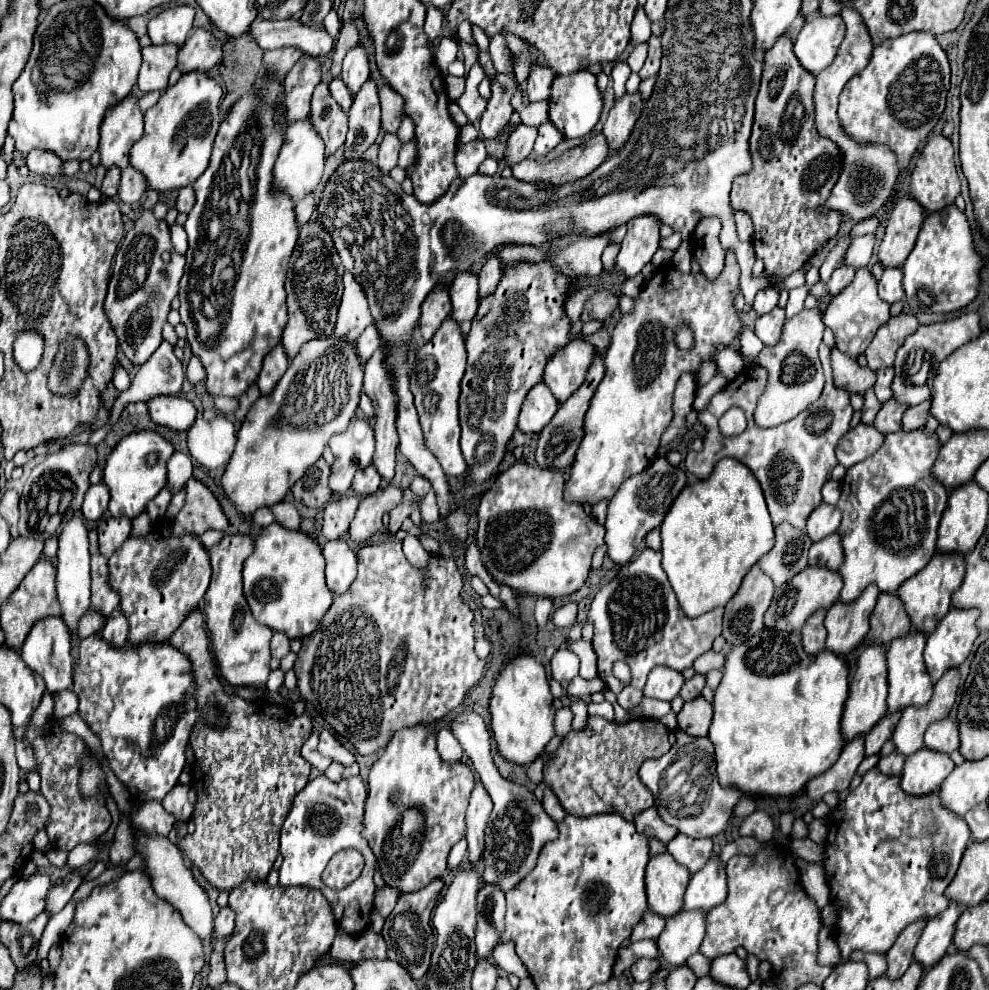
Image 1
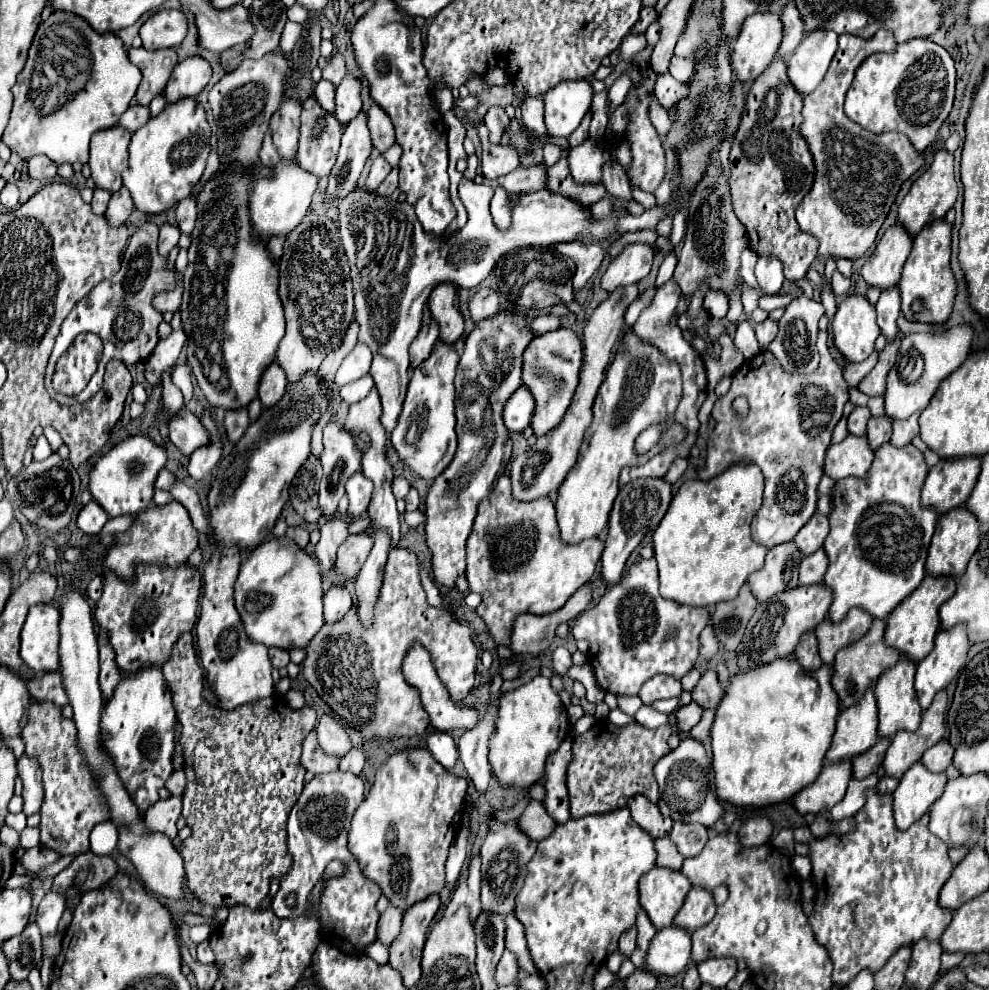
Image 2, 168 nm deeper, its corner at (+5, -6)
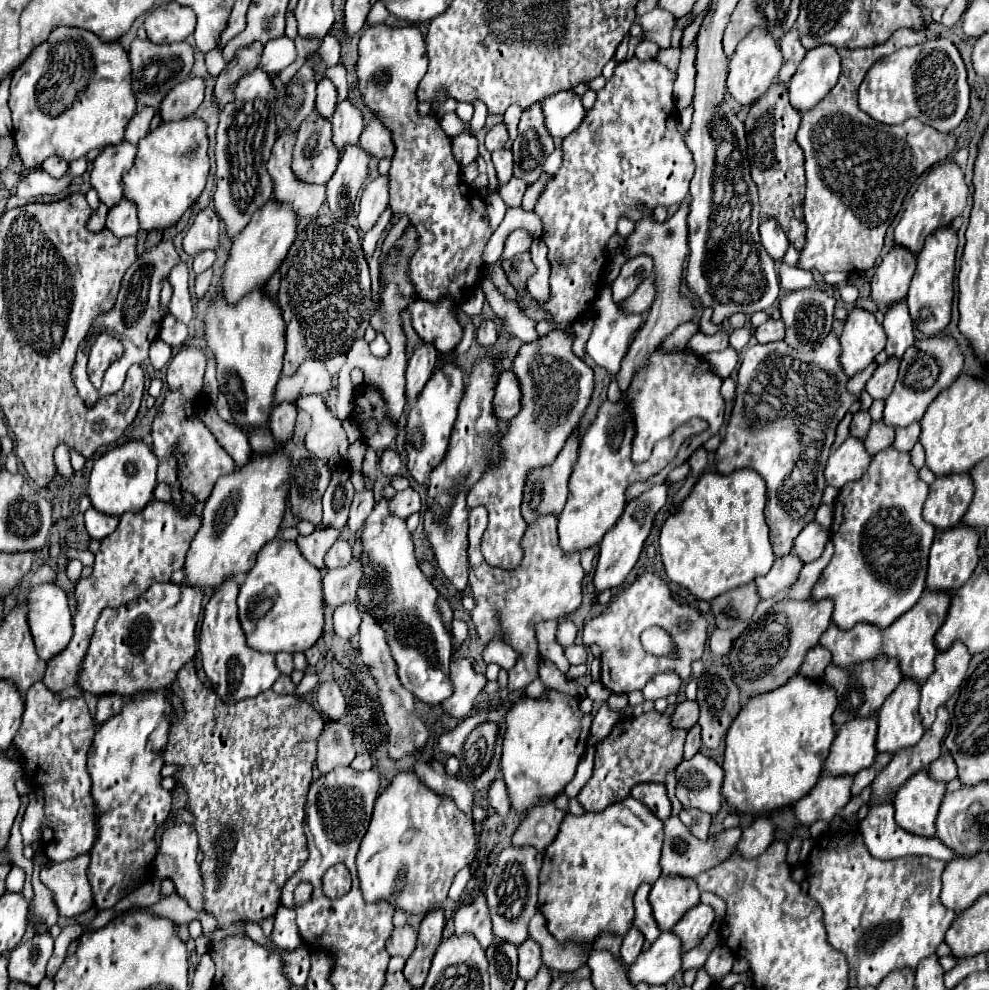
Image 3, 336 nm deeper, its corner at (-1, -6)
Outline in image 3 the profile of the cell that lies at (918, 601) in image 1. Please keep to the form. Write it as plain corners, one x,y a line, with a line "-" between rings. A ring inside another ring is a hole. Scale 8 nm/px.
927,589
913,609
909,609
905,615
901,615
901,619
897,619
897,623
893,623
893,627
883,629
883,653
899,659
903,675
917,679
917,683
923,683
923,679
927,679
933,673
933,659
937,655
933,635
945,621
945,615
949,609
949,599
951,599
951,593
947,593
947,591
939,593
939,591

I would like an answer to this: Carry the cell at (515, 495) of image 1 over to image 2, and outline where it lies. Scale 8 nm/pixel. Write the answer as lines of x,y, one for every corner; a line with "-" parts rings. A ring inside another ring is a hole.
501,475
489,493
479,503
477,517
473,523
473,531
467,539
467,581
469,591
481,595
481,603
477,605
477,615
485,621
489,635
497,645
511,645
513,623
521,613
547,615
559,611
567,599
591,579
599,559
603,553
603,541
597,537
581,541
577,545
565,545
559,541
559,529
555,521
555,505
551,499
539,499
537,503
519,503
511,499
511,481
509,475

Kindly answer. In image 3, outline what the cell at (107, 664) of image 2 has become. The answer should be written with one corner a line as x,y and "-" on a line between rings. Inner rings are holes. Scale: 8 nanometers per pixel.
101,695
99,703
97,703
95,721
101,725
111,715
117,715
121,711
121,707
123,707
123,697
121,695

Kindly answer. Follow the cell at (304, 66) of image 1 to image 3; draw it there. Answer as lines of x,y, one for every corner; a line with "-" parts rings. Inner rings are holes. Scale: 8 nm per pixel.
281,131
281,135
277,137
271,149
271,159
267,163
267,169
275,185
275,191
273,191
275,199
289,201
297,217
303,219
319,213
325,201
325,185
301,183
301,179
297,179
291,167
295,137
297,137
297,131
293,131
293,135
289,135
289,131

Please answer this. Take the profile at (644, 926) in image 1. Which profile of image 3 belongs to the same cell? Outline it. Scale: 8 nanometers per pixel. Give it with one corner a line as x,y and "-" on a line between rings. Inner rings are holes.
633,927
633,929
625,935
623,945
621,945
621,959
623,959
625,965
631,965
631,963
637,959
637,955
641,953
643,943
645,943
645,939
643,939
641,931
637,931
637,927

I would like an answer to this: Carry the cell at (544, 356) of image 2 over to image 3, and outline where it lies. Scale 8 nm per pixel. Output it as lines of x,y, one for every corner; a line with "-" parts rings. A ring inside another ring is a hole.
561,329
551,331
537,341
525,343
515,361
513,371
521,383
521,413
509,421
509,429
501,439
503,459
497,467
487,469
477,487
471,487
467,505
485,505
489,511
489,525
483,533
483,557
489,565
501,569
513,569
521,561
519,541
527,523
521,517
521,495
529,469
551,465
567,437
579,425
583,411
589,405
593,393
593,369
573,353
573,337

